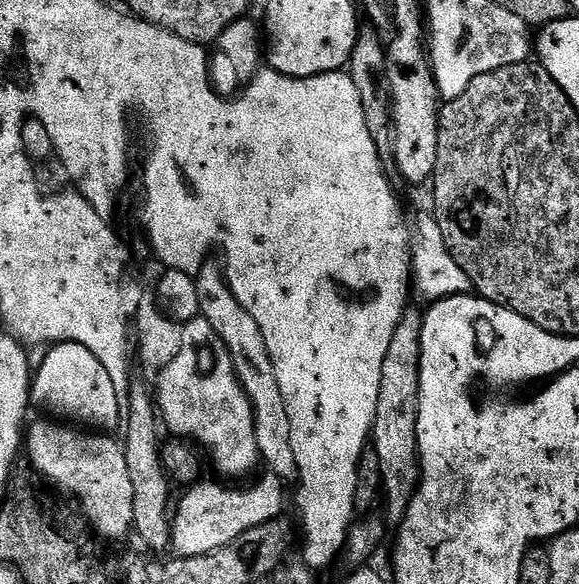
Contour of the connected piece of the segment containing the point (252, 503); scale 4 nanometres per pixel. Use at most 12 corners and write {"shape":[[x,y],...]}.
{"shape":[[282,479],[236,490],[208,480],[171,518],[176,557],[215,552],[282,517]]}

